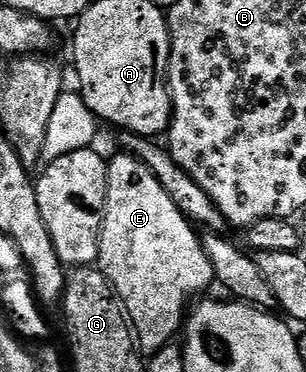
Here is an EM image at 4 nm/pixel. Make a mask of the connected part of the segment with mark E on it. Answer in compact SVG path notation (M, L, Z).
M127 153L119 154L107 160L108 199L104 202L104 223L100 226L98 266L123 306L139 350L151 353L177 338L186 319L188 298L213 286L214 276L197 228L189 223L178 205L170 201L170 193L158 185L154 173L150 173L141 159Z

